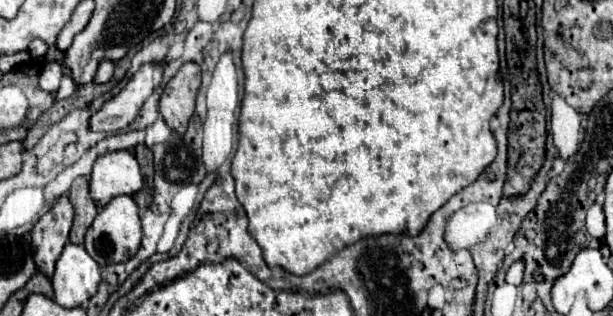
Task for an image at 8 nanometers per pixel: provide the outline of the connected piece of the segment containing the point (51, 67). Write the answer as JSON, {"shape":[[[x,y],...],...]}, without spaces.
{"shape":[[[44,63],[42,73],[40,73],[40,87],[48,93],[58,91],[60,79],[62,79],[62,67],[58,63]]]}

